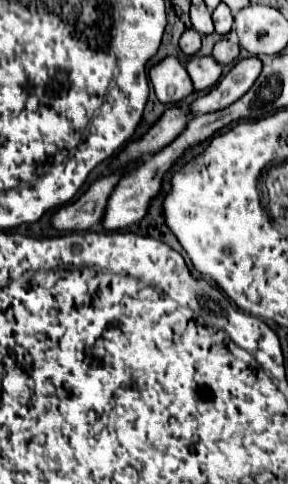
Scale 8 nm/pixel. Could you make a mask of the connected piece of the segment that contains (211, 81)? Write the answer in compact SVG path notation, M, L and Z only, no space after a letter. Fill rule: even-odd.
M191 57L185 69L187 69L187 75L191 77L195 91L211 89L221 77L221 65L211 57Z

